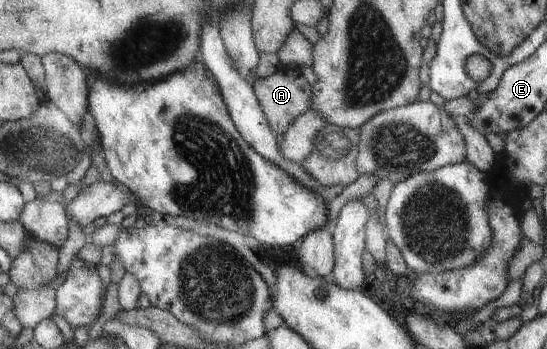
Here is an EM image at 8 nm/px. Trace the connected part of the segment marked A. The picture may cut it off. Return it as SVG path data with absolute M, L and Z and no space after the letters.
M278 67L270 76L254 79L252 88L267 118L271 132L278 138L284 134L284 131L299 114L306 113L310 108L310 86L299 70L286 69L286 72L282 72L282 68Z

